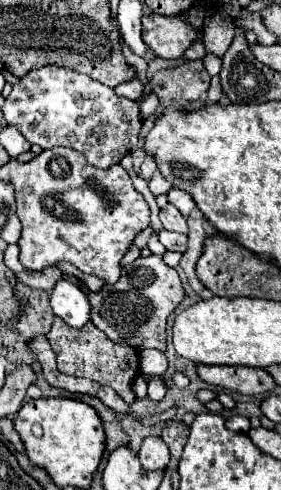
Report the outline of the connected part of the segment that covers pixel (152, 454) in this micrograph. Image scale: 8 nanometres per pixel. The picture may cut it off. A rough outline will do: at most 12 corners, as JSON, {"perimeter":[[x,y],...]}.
{"perimeter":[[159,436],[143,440],[139,460],[145,470],[163,470],[169,448]]}

